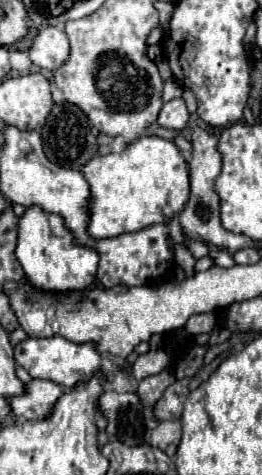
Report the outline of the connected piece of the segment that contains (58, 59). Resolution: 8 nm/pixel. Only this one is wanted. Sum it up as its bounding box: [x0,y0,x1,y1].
[27,26,69,70]

